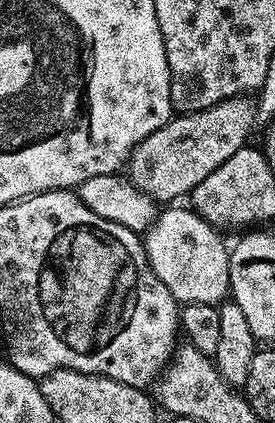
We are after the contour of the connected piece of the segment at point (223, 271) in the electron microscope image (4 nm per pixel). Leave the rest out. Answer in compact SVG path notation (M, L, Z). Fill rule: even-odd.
M165 208L158 213L157 217L153 219L153 225L148 230L144 231L143 241L145 244L145 255L151 264L151 268L155 272L155 276L159 276L159 280L163 280L163 284L167 284L167 292L171 292L171 296L177 298L178 303L184 304L186 302L194 302L195 304L211 304L217 306L218 304L226 301L230 297L229 293L229 252L230 247L225 246L225 242L220 238L218 227L206 222L204 218L200 218L196 210L186 208L186 210L169 210L173 208Z

